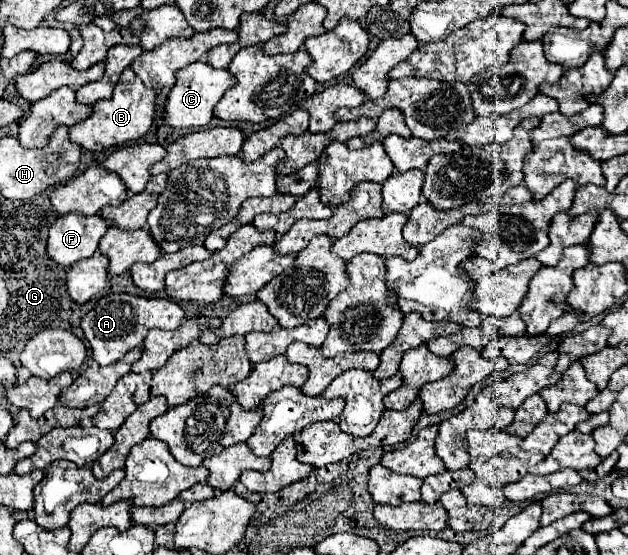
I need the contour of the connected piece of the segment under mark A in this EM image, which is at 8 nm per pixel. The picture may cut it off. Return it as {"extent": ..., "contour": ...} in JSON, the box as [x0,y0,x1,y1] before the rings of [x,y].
{"extent":[82,293,184,365],"contour":[[[108,293],[102,295],[94,307],[82,319],[82,331],[86,341],[92,347],[92,359],[100,365],[112,365],[122,359],[130,349],[142,347],[148,329],[176,329],[184,319],[184,311],[180,305],[168,299],[146,299],[126,293]]]}

